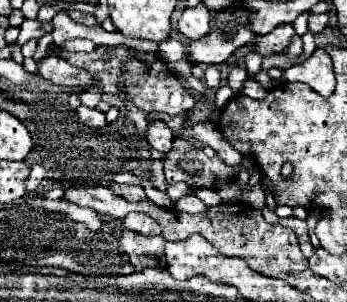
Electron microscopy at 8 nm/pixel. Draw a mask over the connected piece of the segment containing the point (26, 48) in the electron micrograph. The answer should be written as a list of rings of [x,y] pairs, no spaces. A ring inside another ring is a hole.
[[[30,39],[30,41],[26,41],[26,43],[22,45],[22,54],[24,56],[23,67],[29,73],[38,73],[38,67],[34,66],[33,60],[36,45],[38,45],[38,41],[36,41],[36,39]]]

